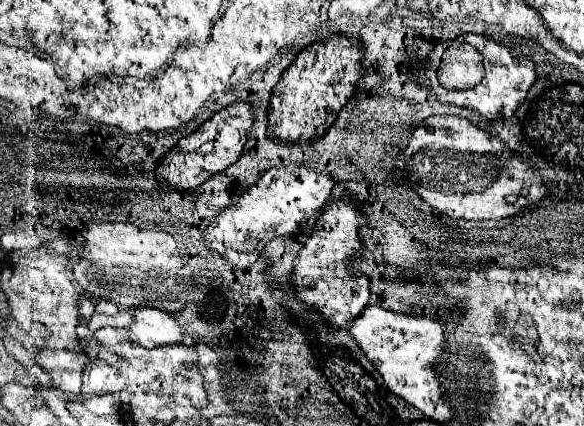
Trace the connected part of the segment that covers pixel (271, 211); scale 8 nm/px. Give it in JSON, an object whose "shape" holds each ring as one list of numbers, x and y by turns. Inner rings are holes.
{"shape":[[278,166,264,172,252,188,244,190,236,202,222,208,212,218,204,234,206,248,218,252,232,268,242,270,254,264,260,256,260,248,264,248,272,238,294,234,302,220,314,222,318,218,318,210,334,186,332,182,330,176,306,170,304,166]]}

